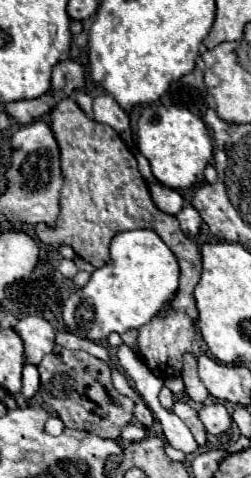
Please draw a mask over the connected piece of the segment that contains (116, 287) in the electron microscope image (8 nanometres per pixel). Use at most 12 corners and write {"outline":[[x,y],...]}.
{"outline":[[153,229],[121,231],[111,259],[63,305],[73,335],[149,323],[179,287]]}

